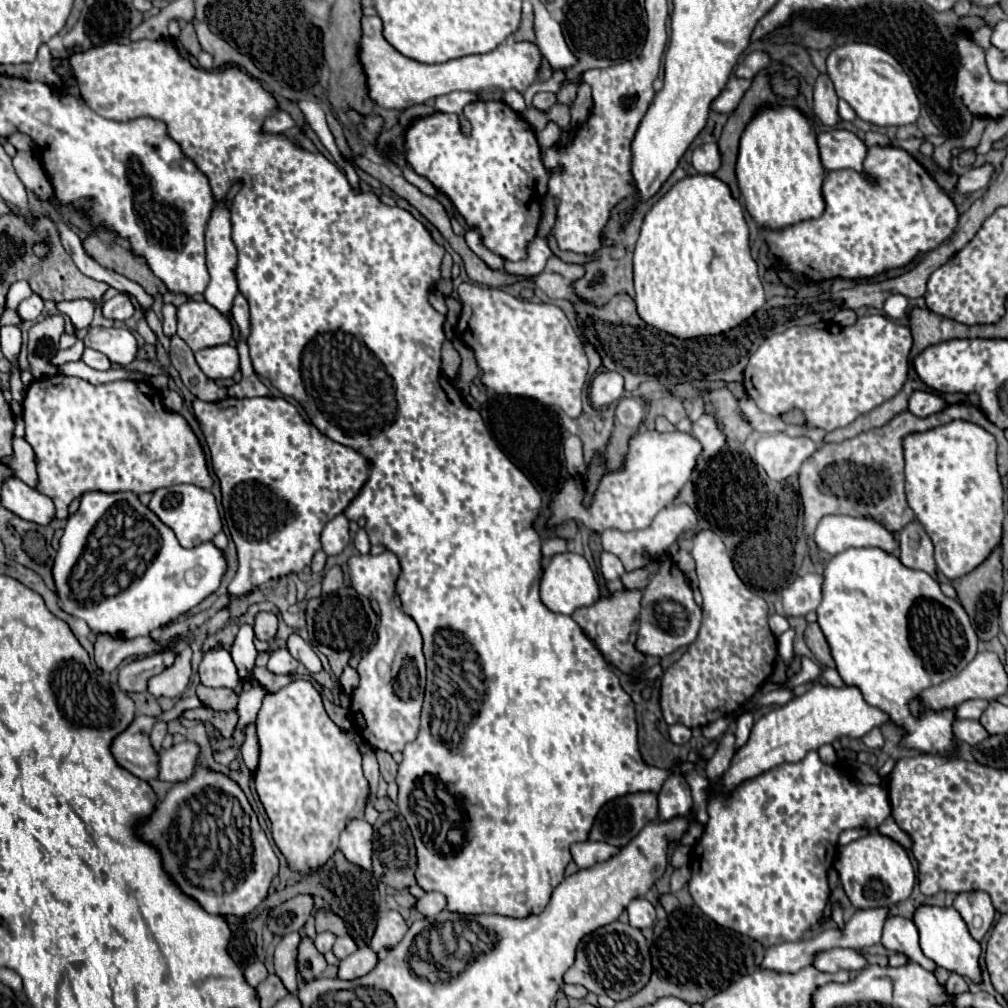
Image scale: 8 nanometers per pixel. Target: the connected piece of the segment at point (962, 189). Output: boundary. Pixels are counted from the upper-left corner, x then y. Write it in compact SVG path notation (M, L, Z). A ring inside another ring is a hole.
M986 164L982 168L968 168L964 174L958 176L958 184L956 184L956 192L958 194L972 194L976 190L982 190L988 186L992 176L992 168Z

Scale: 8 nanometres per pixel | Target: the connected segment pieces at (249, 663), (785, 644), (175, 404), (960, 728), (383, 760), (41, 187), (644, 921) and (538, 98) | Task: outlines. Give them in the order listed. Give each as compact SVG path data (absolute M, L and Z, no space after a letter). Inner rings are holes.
M242 624L240 632L232 644L232 660L238 668L238 674L242 678L250 678L250 672L254 668L254 660L256 658L256 648L252 644L254 640L254 628L252 624Z
M790 628L788 632L784 632L782 636L778 636L778 654L784 662L786 668L790 668L790 664L794 662L794 650L792 650L792 638L794 638L794 630Z
M174 390L163 391L164 405L170 411L179 412L183 406L184 399Z
M956 718L952 722L952 734L956 740L960 742L968 742L968 744L980 744L984 738L988 738L990 734L986 732L986 728L978 722L978 720L960 720Z
M376 752L378 756L378 764L380 764L380 774L384 776L386 782L392 782L396 778L396 770L398 770L398 764L394 762L394 758L388 754L388 752Z
M18 152L14 156L14 168L16 168L18 178L24 182L24 186L30 192L34 192L34 196L44 204L52 194L52 186L48 178L44 176L34 152Z
M636 898L628 904L628 916L630 916L630 926L634 928L648 928L656 922L656 910L646 898Z
M538 92L538 94L534 94L534 108L536 110L540 110L540 112L548 112L554 104L556 104L556 94L550 94L550 92Z

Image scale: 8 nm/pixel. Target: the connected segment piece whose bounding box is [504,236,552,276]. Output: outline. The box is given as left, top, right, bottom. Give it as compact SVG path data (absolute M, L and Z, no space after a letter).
M536 236L534 240L528 242L528 252L524 260L518 262L504 262L506 272L510 274L524 274L524 276L532 276L532 274L540 274L546 266L546 260L550 258L550 248L548 248L548 238L540 238Z

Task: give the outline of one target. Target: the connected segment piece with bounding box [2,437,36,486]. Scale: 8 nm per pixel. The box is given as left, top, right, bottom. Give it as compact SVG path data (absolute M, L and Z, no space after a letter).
M13 438L13 454L6 456L2 462L13 471L13 476L26 482L28 486L36 486L36 468L34 468L34 451L24 438Z

